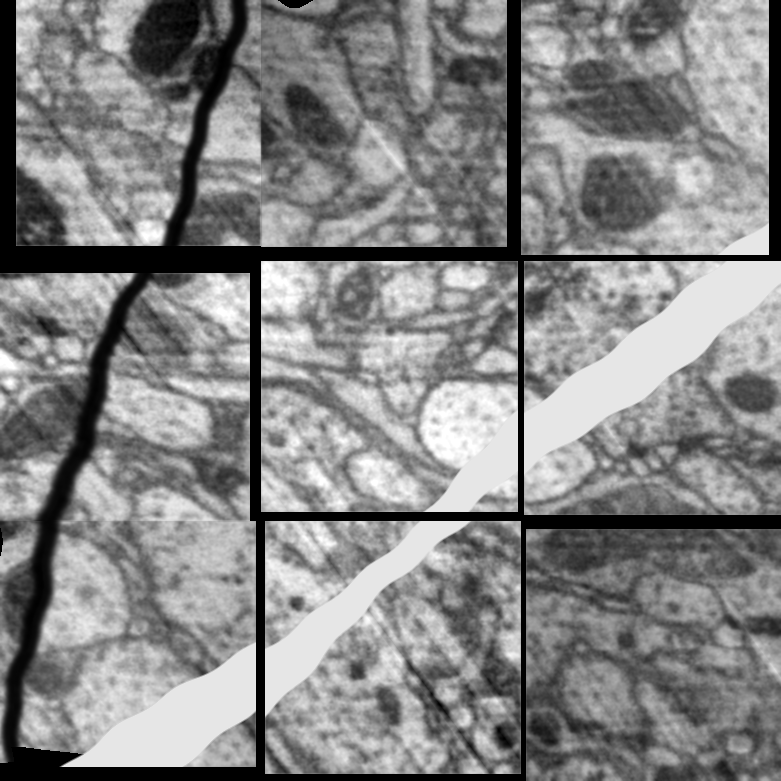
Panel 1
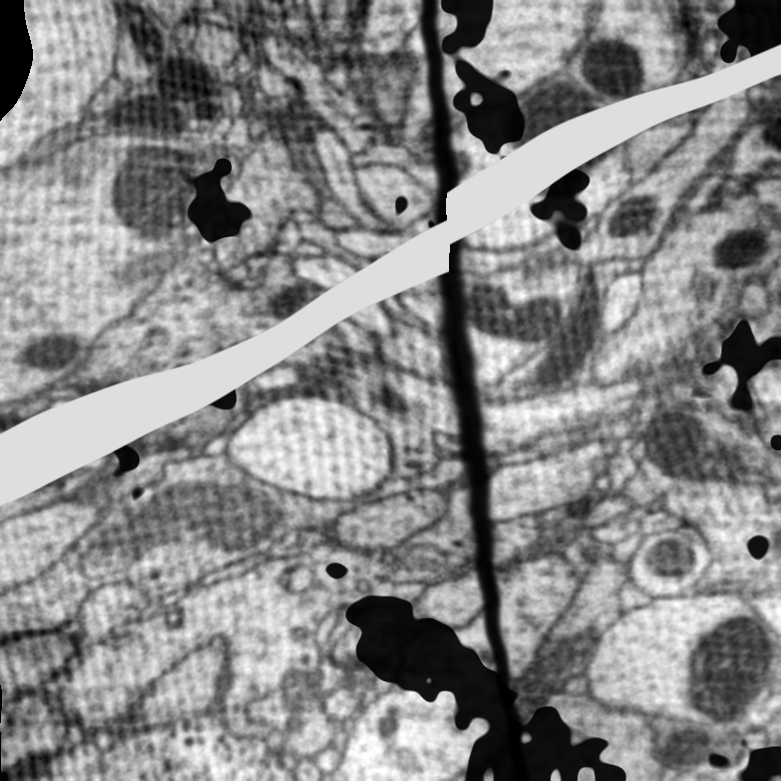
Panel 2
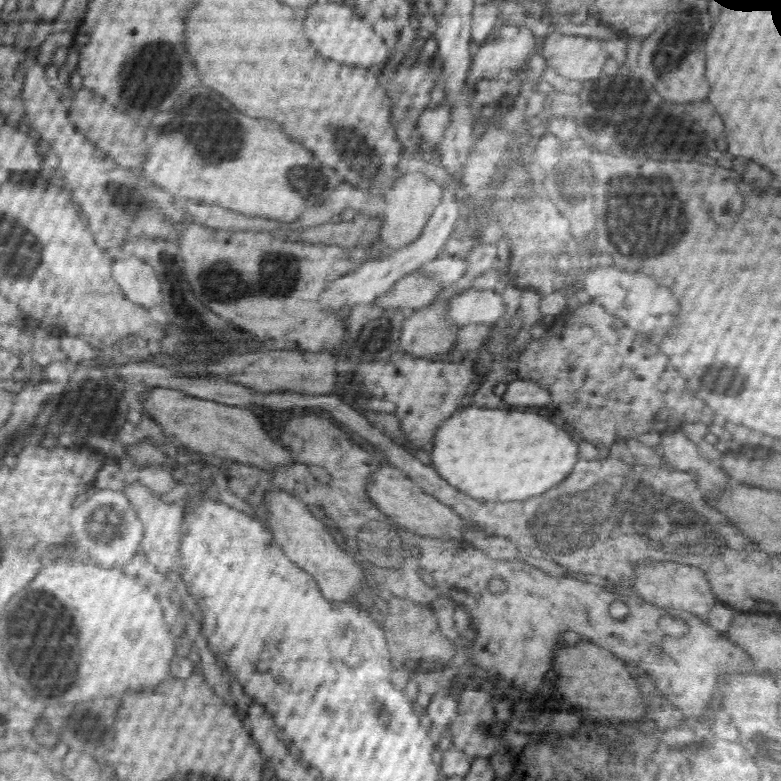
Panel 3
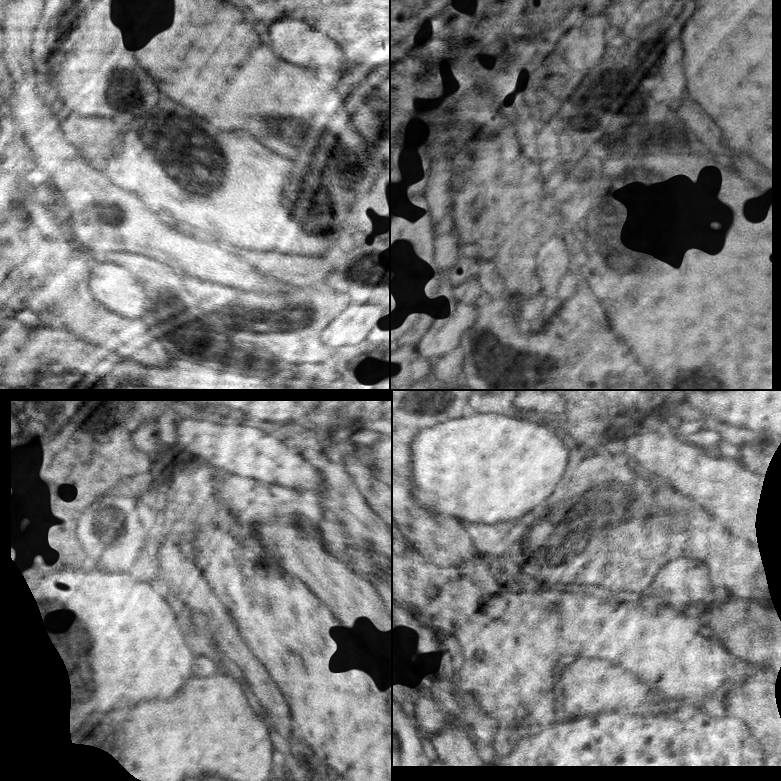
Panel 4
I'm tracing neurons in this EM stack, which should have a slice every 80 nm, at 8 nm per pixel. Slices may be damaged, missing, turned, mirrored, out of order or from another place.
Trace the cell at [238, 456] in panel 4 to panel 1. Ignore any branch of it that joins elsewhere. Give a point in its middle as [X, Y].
[170, 420]

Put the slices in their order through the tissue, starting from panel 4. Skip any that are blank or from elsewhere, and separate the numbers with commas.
4, 2, 3, 1

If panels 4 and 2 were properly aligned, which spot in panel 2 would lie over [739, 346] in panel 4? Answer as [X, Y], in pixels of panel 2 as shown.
[31, 315]

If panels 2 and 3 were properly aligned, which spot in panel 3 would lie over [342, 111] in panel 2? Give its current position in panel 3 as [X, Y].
[439, 118]

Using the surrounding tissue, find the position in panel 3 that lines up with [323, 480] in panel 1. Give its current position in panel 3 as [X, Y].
[340, 496]

